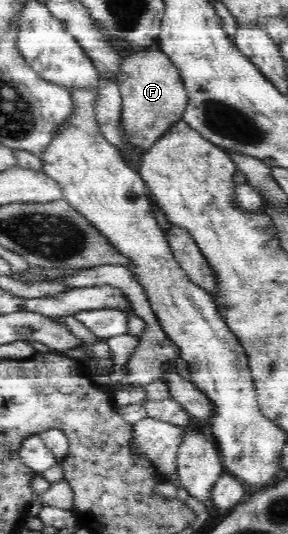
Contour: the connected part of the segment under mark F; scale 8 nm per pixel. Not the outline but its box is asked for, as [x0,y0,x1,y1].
[118,48,189,157]

